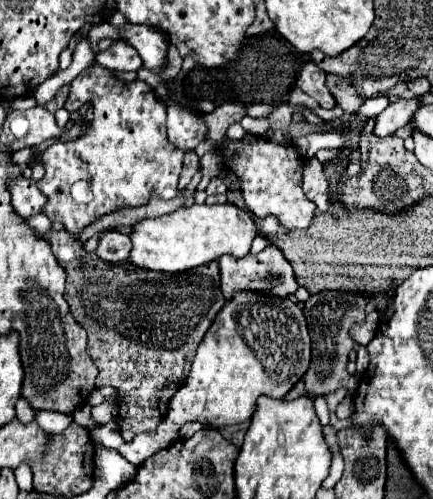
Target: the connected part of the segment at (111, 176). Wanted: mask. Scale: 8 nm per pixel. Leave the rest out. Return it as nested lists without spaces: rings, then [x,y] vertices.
[[[93,63],[71,81],[63,107],[71,113],[83,103],[93,105],[91,129],[79,139],[59,141],[43,151],[45,175],[37,185],[49,199],[43,213],[61,221],[73,235],[109,211],[145,205],[151,195],[173,199],[185,155],[167,139],[167,103],[153,97],[147,83],[119,81],[113,71]]]

